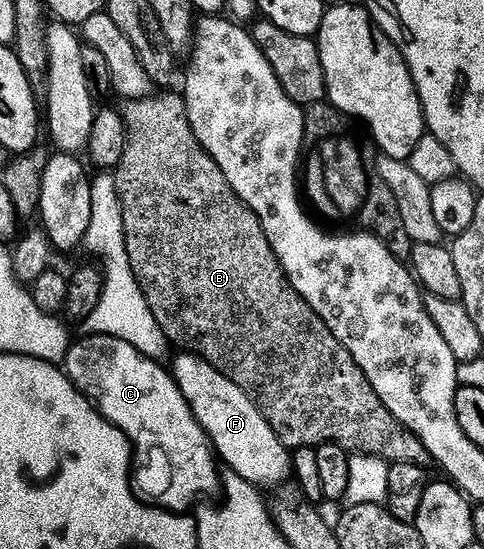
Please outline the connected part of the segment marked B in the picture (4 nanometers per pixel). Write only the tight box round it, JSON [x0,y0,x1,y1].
[114,89,432,468]

